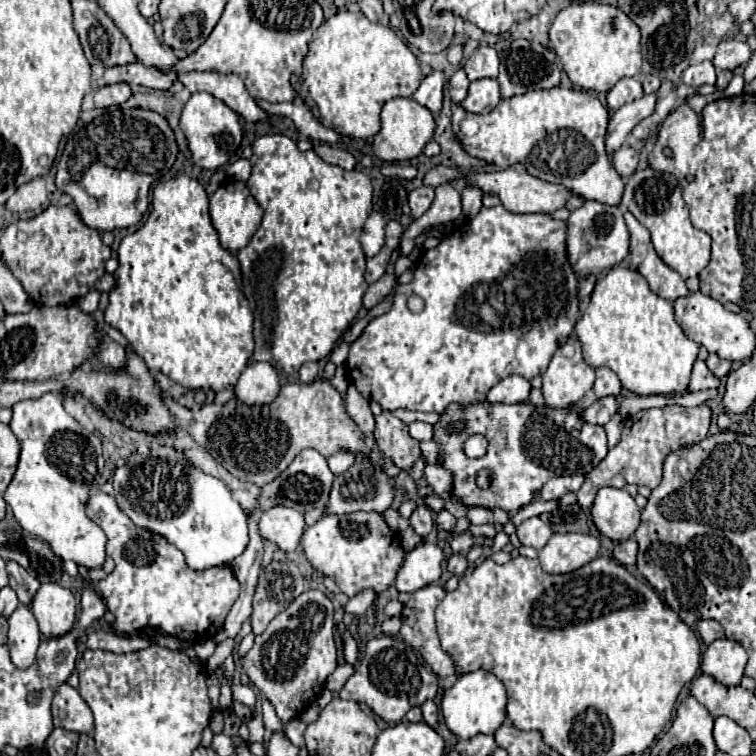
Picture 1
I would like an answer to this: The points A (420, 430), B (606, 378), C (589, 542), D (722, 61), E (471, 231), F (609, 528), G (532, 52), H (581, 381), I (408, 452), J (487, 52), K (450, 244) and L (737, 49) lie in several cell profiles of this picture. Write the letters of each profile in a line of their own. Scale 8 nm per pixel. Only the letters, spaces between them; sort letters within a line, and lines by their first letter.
A
B
C
D L
E K
F
G
H
I
J

